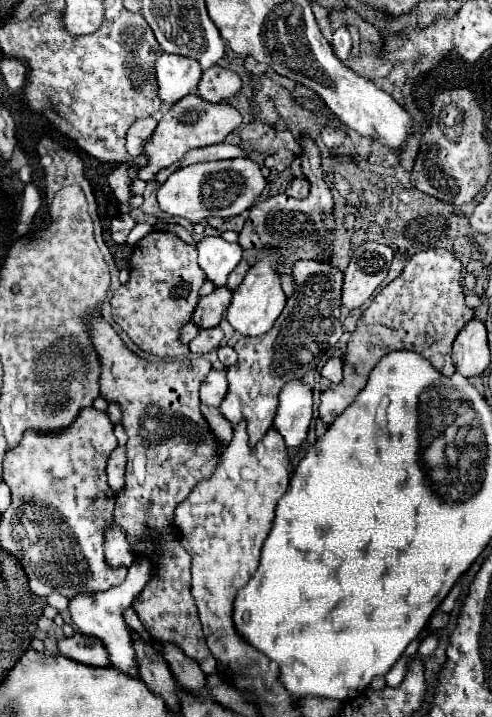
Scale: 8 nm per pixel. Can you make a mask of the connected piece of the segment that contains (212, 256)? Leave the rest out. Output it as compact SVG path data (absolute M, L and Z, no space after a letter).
M204 237L198 243L198 265L206 273L206 279L214 283L214 287L224 287L228 275L234 271L234 267L242 259L242 249L236 243L228 243L222 237Z

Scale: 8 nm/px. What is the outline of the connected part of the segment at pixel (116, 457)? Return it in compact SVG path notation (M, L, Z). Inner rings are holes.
M117 446L108 459L108 483L114 495L124 489L124 465L126 465L126 447Z

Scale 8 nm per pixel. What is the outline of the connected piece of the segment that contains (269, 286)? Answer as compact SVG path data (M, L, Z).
M274 247L262 249L256 263L248 269L246 277L242 279L242 283L234 291L230 307L226 309L226 317L238 333L258 337L274 327L274 321L280 317L280 313L286 305L286 295L280 287L280 271L278 271L278 267L282 263L284 263L284 255L280 249L274 249Z

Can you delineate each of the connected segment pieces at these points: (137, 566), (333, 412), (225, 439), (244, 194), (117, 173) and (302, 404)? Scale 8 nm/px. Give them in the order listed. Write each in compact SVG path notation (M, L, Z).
M140 555L140 557L136 557L134 565L128 569L128 577L122 585L112 587L108 591L94 593L94 595L76 595L68 603L68 611L72 615L72 621L74 621L76 629L84 635L90 635L90 637L96 637L96 639L104 641L104 647L110 653L112 667L116 667L124 673L130 671L130 669L136 669L136 661L134 661L134 643L130 639L130 633L128 633L126 621L122 617L122 611L132 605L132 601L144 589L144 585L148 583L150 577L152 577L152 561L148 561L146 557Z
M430 249L428 253L416 253L392 283L388 283L362 313L356 331L348 341L344 357L344 381L330 385L320 397L320 419L330 425L360 393L366 385L370 371L392 349L414 349L422 353L444 375L452 375L454 363L450 359L452 341L458 331L474 317L474 311L464 301L464 289L460 285L462 263L448 249Z
M202 405L200 411L202 411L202 415L204 415L204 419L206 419L212 435L216 437L216 443L220 443L222 449L224 449L232 441L232 425L220 415L218 409L212 409L212 407Z
M248 157L196 163L196 165L188 165L174 171L166 179L166 183L160 185L158 203L164 213L184 217L192 223L202 223L208 217L232 219L256 203L266 183L268 181L262 175L258 163L254 163Z
M116 163L116 167L108 173L108 183L110 183L110 187L114 189L116 199L120 201L120 209L122 209L122 213L128 213L128 211L130 211L128 201L130 201L130 197L132 197L130 187L128 187L128 185L130 185L128 169L130 169L128 163Z
M302 379L288 381L280 391L280 403L272 425L288 447L304 443L312 421L312 389Z

